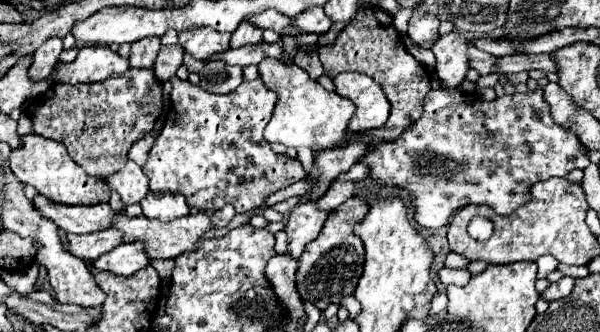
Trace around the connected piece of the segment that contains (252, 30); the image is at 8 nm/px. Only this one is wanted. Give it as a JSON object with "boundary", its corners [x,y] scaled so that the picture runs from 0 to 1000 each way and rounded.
{"boundary":[[[402,66],[402,78],[388,96],[385,108],[385,145],[402,145],[412,133],[432,133],[438,120],[438,90],[415,72],[415,66]]]}

